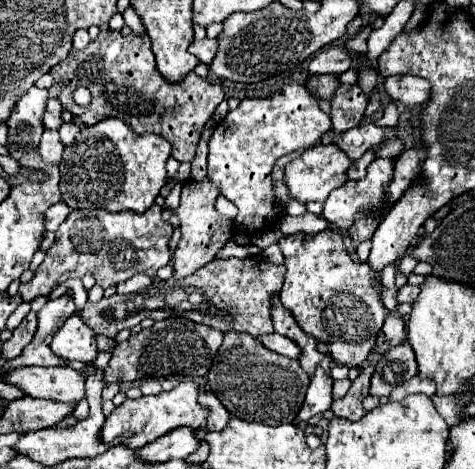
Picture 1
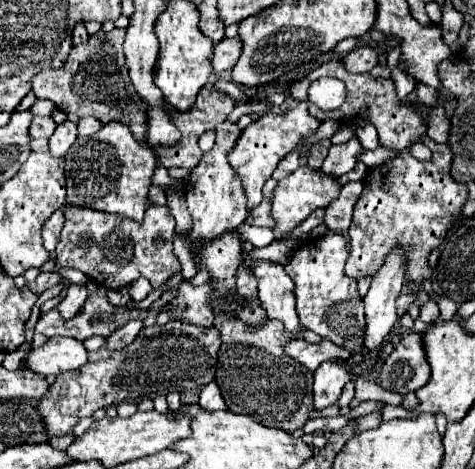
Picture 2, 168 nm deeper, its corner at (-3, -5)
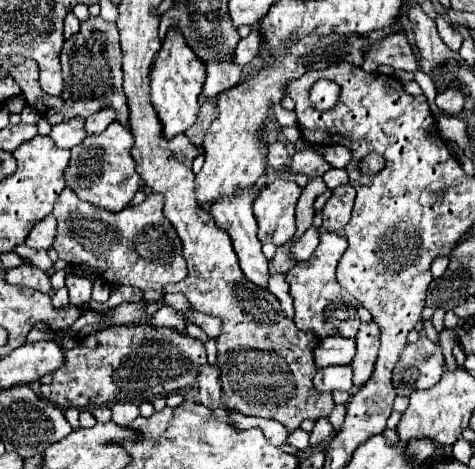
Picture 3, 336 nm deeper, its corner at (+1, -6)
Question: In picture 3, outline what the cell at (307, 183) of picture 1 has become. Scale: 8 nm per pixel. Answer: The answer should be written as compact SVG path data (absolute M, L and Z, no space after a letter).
M274 180L264 186L254 200L254 218L258 222L258 240L276 246L286 244L296 232L294 208L302 190L290 180Z

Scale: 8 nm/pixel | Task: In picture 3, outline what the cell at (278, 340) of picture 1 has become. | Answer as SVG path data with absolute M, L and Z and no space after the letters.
M330 336L324 338L320 346L314 350L314 360L318 368L342 366L342 364L350 364L354 354L356 354L356 342L352 338Z

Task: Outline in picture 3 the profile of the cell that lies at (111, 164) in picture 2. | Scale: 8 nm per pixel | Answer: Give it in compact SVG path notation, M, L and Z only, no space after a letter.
M112 122L102 134L90 134L82 144L72 148L70 168L66 170L66 186L70 186L80 200L92 202L94 206L110 212L120 212L138 192L140 176L136 174L136 162L130 156L134 138L126 126Z

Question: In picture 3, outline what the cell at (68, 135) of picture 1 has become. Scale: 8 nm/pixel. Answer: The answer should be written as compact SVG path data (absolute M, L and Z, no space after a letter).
M106 108L102 112L96 112L92 116L86 118L86 132L88 134L98 134L104 132L108 128L108 124L112 124L116 120L116 112L112 108Z

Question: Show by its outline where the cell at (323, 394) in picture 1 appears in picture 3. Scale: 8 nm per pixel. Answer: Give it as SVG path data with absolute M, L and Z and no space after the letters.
M328 366L320 368L314 376L314 386L320 392L350 390L352 388L352 368L350 366Z

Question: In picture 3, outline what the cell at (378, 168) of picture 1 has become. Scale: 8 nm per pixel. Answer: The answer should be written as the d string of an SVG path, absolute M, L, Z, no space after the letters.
M344 184L332 190L332 196L326 200L322 208L322 214L324 214L322 228L330 232L340 232L350 220L354 198L356 198L356 190L350 184Z

